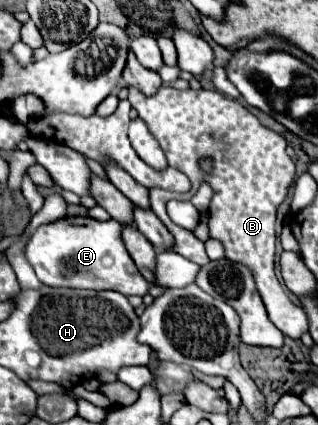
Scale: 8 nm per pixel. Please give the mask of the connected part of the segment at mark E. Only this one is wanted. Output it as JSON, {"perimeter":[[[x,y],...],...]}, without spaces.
{"perimeter":[[[65,217],[47,225],[39,225],[25,245],[25,257],[33,265],[41,283],[49,287],[73,289],[113,289],[129,295],[143,297],[149,283],[143,279],[127,247],[123,247],[123,225],[115,219],[97,221],[91,217]]]}

